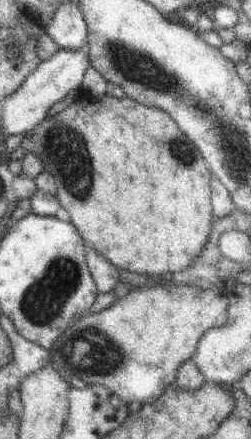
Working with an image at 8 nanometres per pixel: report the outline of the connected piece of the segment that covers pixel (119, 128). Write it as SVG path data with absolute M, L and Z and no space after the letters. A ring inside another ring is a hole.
M81 89L80 95L74 105L68 105L64 110L44 118L39 124L28 132L20 143L24 152L32 152L43 163L43 171L51 173L56 184L56 197L59 204L69 215L69 222L76 228L84 244L94 250L96 254L104 257L117 270L124 270L134 274L162 275L182 272L188 268L195 257L202 252L202 248L210 236L213 224L213 213L211 206L210 179L208 169L200 157L200 153L194 149L192 142L178 129L172 118L161 109L146 107L141 103L130 99L128 96L116 98L104 94L95 97L87 90Z

